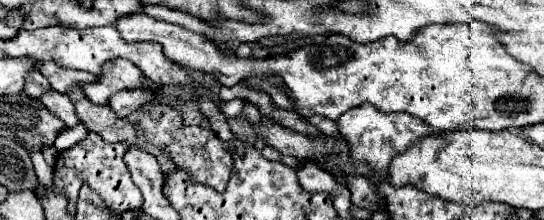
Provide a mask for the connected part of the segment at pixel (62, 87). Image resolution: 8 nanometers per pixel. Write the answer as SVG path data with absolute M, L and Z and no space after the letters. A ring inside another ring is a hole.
M44 62L40 66L40 72L48 78L48 82L52 84L52 88L60 94L66 94L66 90L70 86L86 86L86 84L94 84L98 82L98 76L92 76L90 72L82 72L82 70L70 70L70 68L62 68L56 62Z

